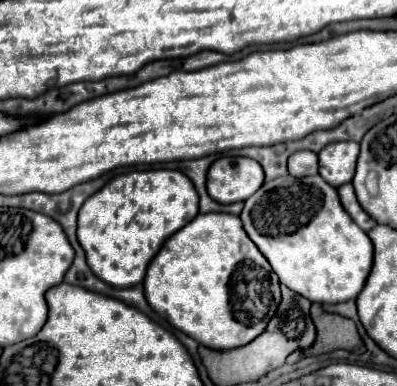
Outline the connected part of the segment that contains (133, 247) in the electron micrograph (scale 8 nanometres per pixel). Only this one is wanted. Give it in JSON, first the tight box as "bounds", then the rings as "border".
{"bounds":[77,169,199,287],"border":[[[155,169],[155,171],[131,171],[115,175],[99,193],[91,195],[83,209],[79,211],[79,225],[77,225],[77,239],[85,249],[87,263],[91,271],[113,287],[135,287],[143,281],[147,265],[155,257],[155,253],[163,247],[163,243],[177,233],[183,225],[191,223],[199,213],[199,195],[195,187],[181,171],[171,169]]]}

